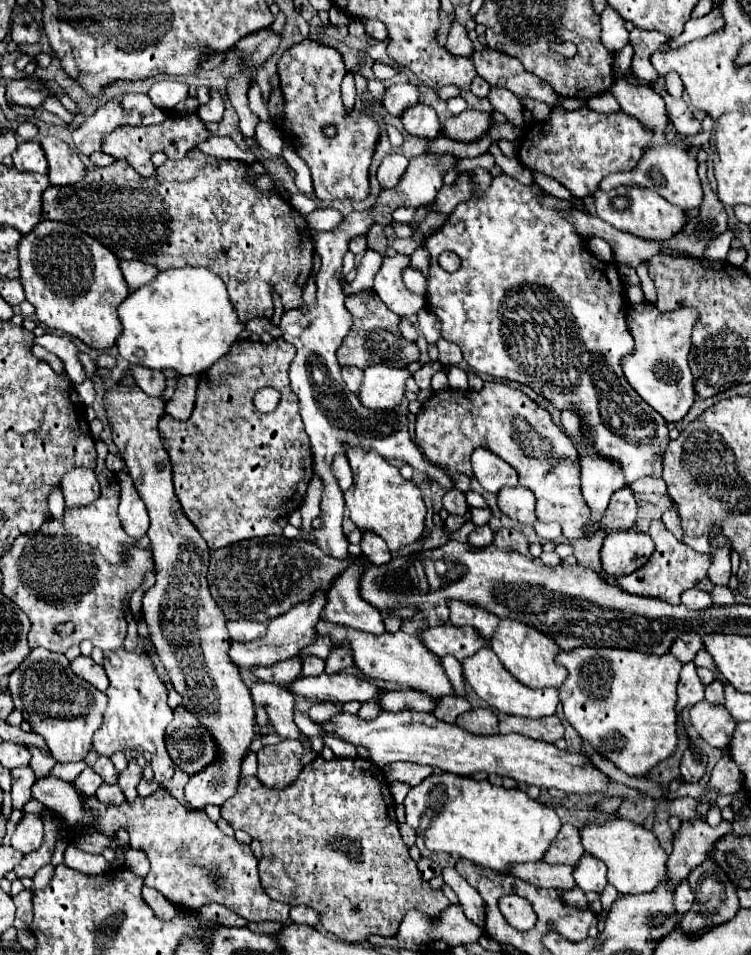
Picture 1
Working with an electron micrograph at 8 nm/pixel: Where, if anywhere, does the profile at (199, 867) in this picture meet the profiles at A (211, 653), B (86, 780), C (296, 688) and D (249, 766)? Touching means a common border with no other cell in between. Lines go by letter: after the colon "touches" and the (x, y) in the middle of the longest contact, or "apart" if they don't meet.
A: touches (192, 808)
B: touches (85, 794)
C: apart
D: apart

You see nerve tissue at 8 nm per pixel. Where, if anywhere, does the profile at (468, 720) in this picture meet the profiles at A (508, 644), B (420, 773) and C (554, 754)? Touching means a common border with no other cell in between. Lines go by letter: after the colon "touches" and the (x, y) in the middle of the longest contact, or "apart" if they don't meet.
A: apart
B: apart
C: touches (474, 733)

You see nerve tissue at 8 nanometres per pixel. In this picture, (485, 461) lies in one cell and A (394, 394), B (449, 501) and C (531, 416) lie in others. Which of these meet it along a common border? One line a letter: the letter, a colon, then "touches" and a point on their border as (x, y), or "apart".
A: apart
B: apart
C: touches (498, 456)

